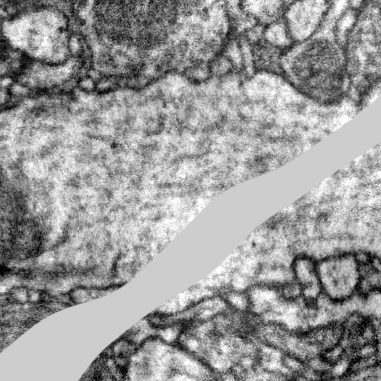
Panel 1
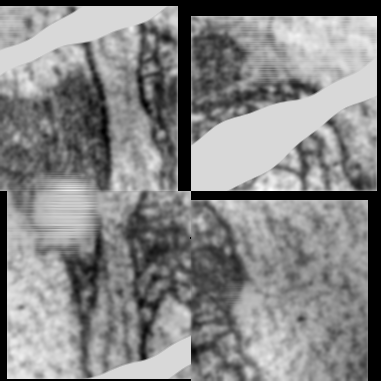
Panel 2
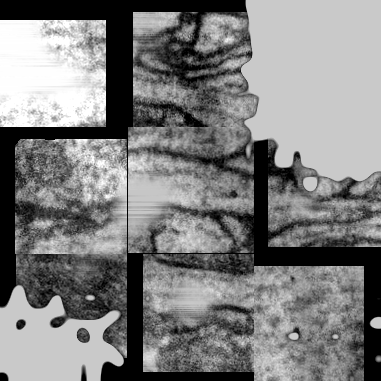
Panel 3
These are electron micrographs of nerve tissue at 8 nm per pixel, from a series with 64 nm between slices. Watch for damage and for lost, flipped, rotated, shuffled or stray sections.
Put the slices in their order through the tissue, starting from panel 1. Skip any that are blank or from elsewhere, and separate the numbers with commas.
1, 2, 3

